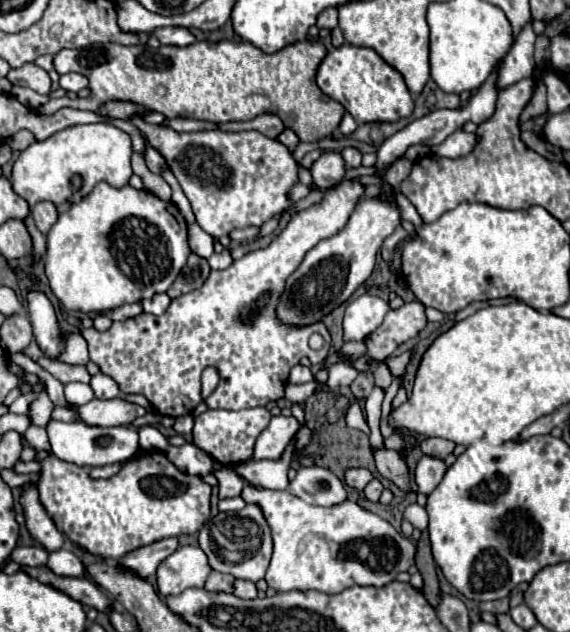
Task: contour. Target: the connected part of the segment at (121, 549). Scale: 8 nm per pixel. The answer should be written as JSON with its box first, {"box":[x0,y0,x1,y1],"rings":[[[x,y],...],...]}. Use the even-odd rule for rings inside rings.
{"box":[38,452,210,560],"rings":[[[144,452],[136,456],[136,460],[124,464],[120,472],[108,480],[92,480],[86,468],[62,462],[54,454],[48,454],[40,460],[38,490],[48,516],[66,540],[102,560],[120,560],[124,554],[162,538],[194,534],[210,516],[210,486],[202,482],[200,476],[190,476],[178,470],[164,452]]]}

